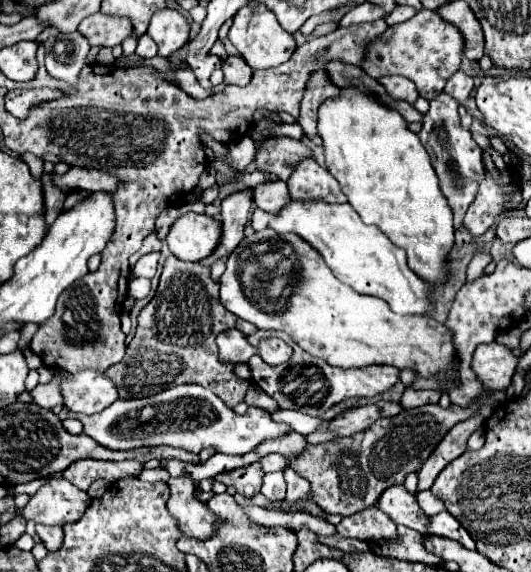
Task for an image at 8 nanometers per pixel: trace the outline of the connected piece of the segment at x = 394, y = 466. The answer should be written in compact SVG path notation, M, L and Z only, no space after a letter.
M491 391L475 401L471 409L455 409L455 405L451 409L443 409L441 405L403 409L399 415L379 419L369 429L351 437L341 437L327 445L307 445L301 455L291 459L291 465L311 483L313 501L325 513L351 517L373 507L387 487L403 485L409 473L417 473L455 423L473 415L481 405L499 405L506 399L504 391Z

